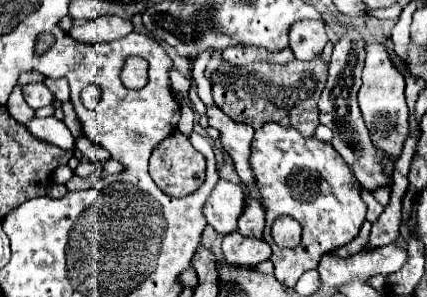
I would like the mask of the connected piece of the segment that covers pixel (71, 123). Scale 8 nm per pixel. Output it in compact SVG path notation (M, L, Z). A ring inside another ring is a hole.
M69 101L63 103L63 111L65 111L65 119L63 119L63 123L65 123L67 129L71 131L71 135L73 135L73 137L81 137L83 131L81 131L79 119L77 119L77 115L75 115L75 109L73 109L73 105L71 105Z

